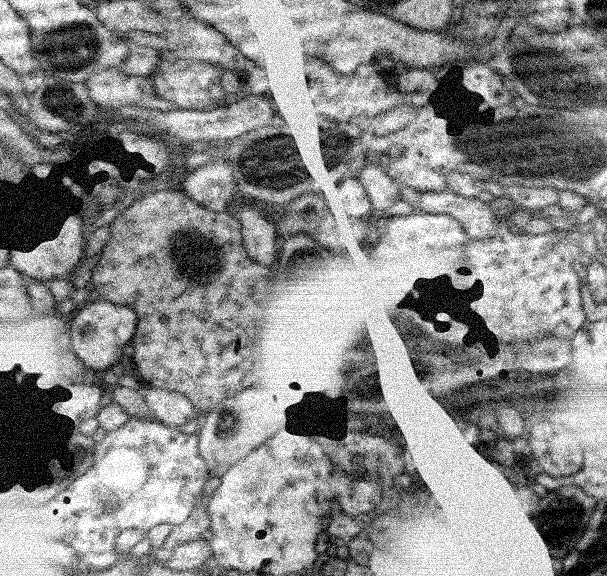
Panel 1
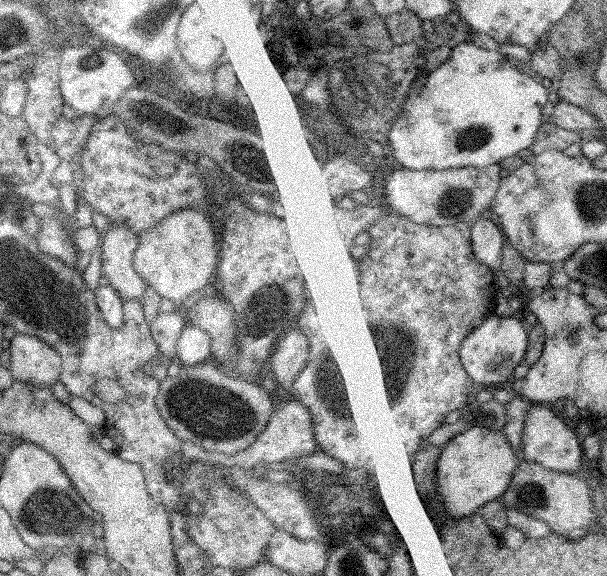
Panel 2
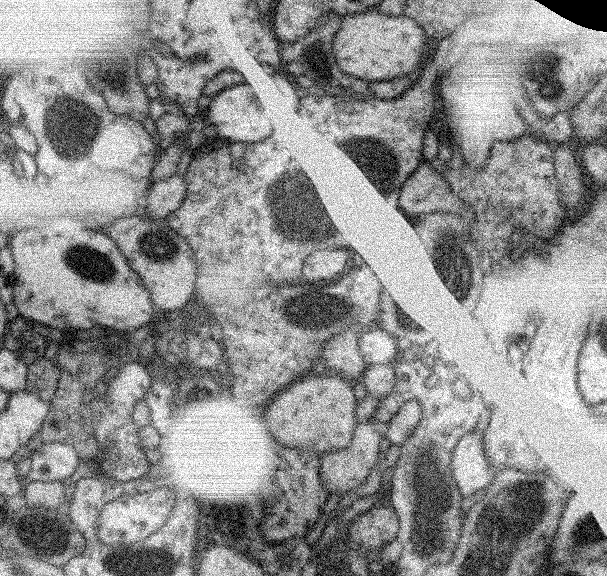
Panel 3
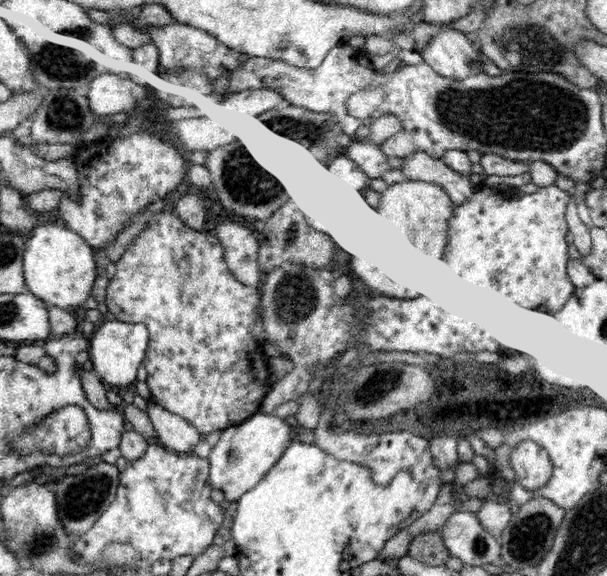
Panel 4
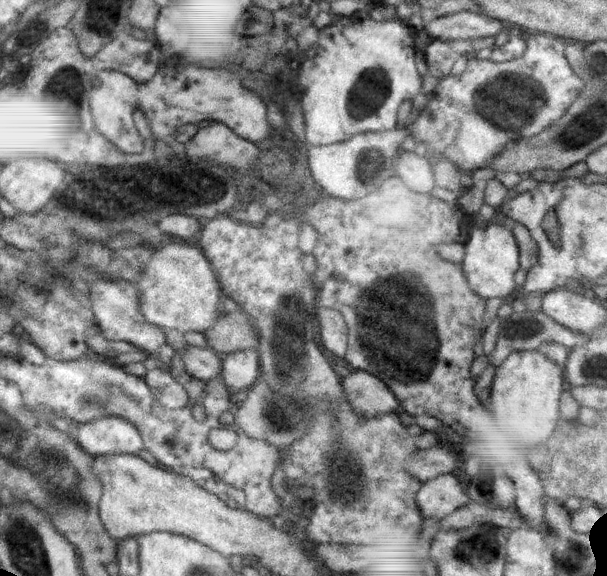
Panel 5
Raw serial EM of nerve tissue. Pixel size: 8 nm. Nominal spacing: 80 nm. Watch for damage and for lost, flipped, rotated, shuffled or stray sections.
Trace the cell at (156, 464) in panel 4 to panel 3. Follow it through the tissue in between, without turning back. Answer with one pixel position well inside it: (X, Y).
(102, 161)

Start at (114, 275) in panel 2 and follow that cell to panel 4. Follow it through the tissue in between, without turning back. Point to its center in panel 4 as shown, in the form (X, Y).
(419, 168)

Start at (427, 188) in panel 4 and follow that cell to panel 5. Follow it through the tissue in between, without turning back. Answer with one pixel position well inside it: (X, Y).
(180, 289)

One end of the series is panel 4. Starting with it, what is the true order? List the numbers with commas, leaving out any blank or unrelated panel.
4, 1, 2, 3, 5

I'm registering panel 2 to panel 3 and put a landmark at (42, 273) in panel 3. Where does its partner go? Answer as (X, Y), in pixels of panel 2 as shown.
(493, 91)

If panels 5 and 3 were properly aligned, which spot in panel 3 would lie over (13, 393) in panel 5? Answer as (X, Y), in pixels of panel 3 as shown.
(435, 571)

